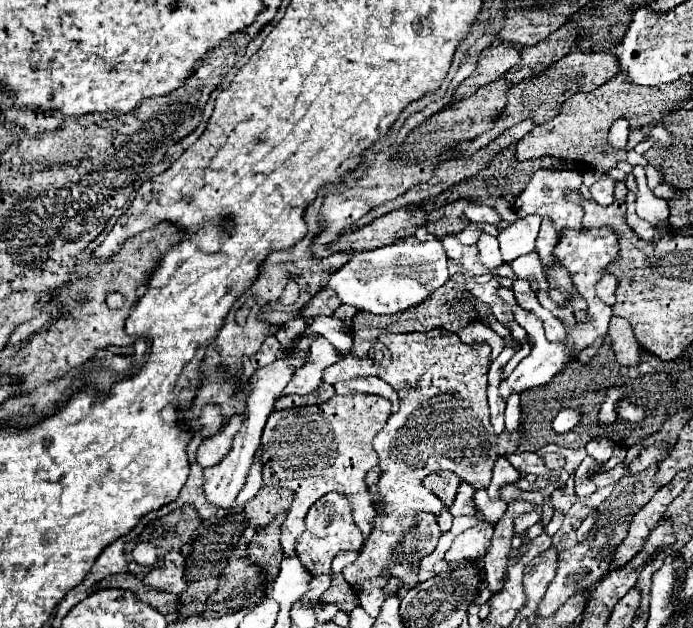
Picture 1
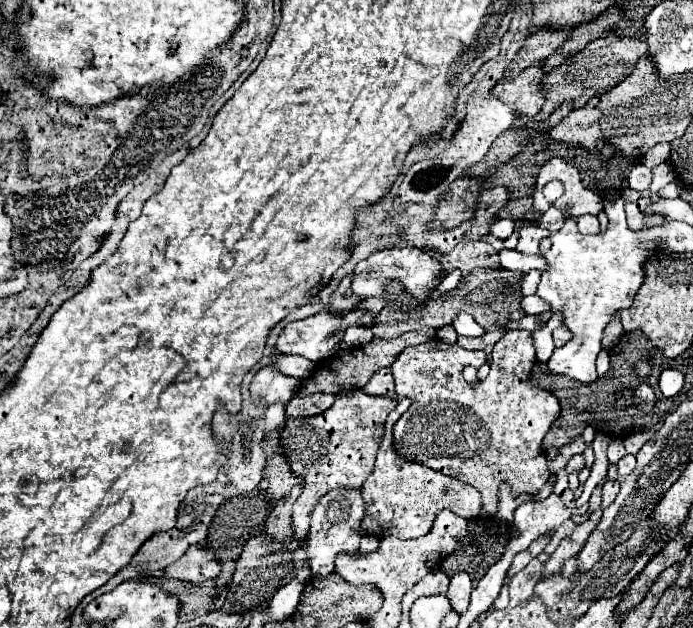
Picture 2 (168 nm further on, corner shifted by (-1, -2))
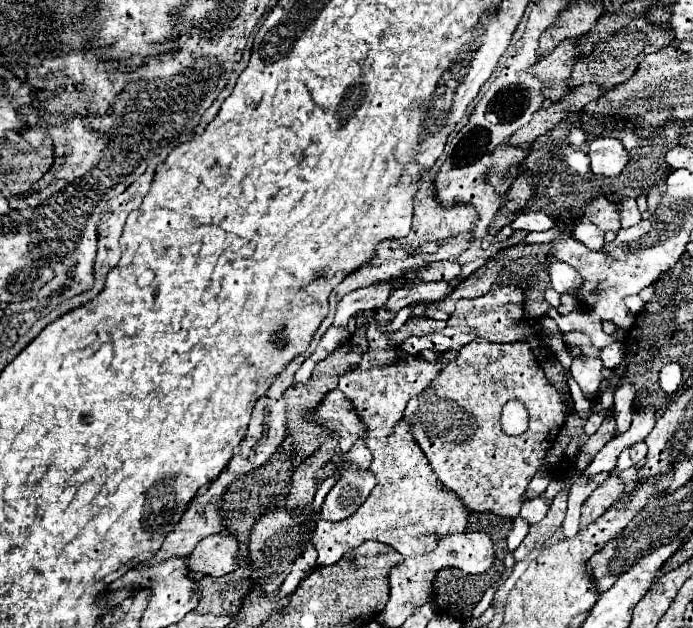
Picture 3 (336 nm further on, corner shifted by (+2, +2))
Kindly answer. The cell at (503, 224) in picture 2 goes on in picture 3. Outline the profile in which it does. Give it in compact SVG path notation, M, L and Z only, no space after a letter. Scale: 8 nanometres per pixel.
M519 213L509 227L513 229L525 229L525 231L549 231L555 225L555 221L551 217L547 217L545 213Z

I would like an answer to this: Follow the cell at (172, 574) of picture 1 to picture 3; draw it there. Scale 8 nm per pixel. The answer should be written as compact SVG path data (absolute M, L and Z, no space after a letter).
M211 535L199 541L193 553L187 557L187 567L193 573L205 573L213 577L221 577L237 569L235 553L237 553L237 539L231 535Z

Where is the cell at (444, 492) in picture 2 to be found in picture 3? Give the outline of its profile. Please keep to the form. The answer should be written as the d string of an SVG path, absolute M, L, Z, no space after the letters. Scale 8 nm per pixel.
M401 421L399 425L395 425L395 429L393 429L391 435L387 435L383 439L371 439L367 443L367 447L373 453L373 463L371 463L369 471L375 475L377 485L371 491L371 495L367 497L367 501L361 505L361 509L355 511L345 521L339 521L339 523L323 521L323 519L317 521L317 529L313 533L313 545L315 545L317 553L319 553L319 557L317 557L317 563L319 565L337 563L343 557L345 551L355 549L363 541L369 541L369 539L387 543L393 549L397 549L403 557L407 557L419 555L419 553L429 553L431 546L437 546L437 539L443 537L445 533L465 531L469 509L463 505L463 501L459 501L459 497L453 495L451 489L447 489L437 479L437 473L429 465L429 461L423 455L423 451L415 445L415 439L411 437L411 429L409 429L409 425L405 421Z

